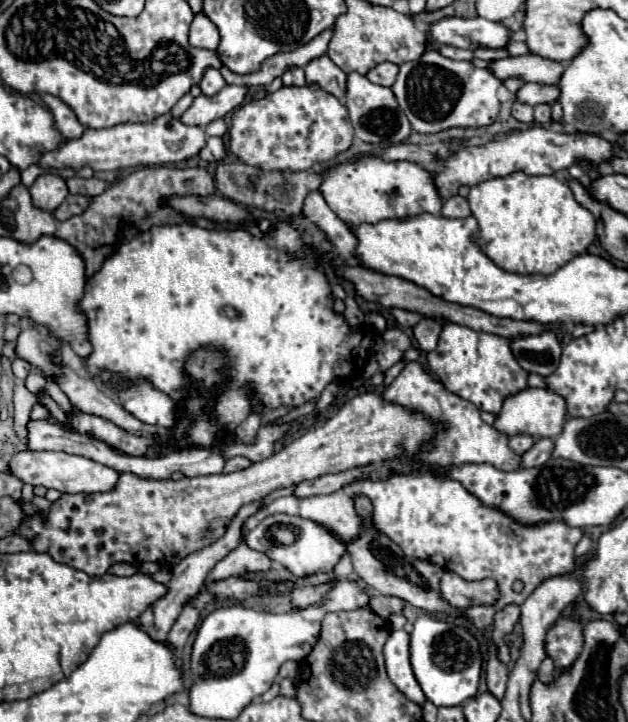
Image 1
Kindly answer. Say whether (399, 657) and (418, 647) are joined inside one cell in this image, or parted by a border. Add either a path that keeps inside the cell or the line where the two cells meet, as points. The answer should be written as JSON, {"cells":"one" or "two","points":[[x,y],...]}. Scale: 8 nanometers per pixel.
{"cells":"two","points":[[410,634],[409,657],[411,667],[413,668],[413,675],[416,675],[417,683],[420,683],[421,689],[425,694],[426,700]]}

